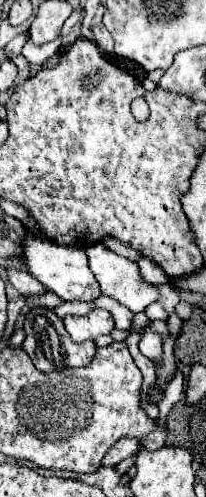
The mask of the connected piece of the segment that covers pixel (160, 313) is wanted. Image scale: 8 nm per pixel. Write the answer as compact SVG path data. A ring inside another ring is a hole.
M153 302L151 306L147 306L145 314L147 314L151 320L163 320L163 322L167 322L167 318L169 318L167 310L165 310L159 302Z

